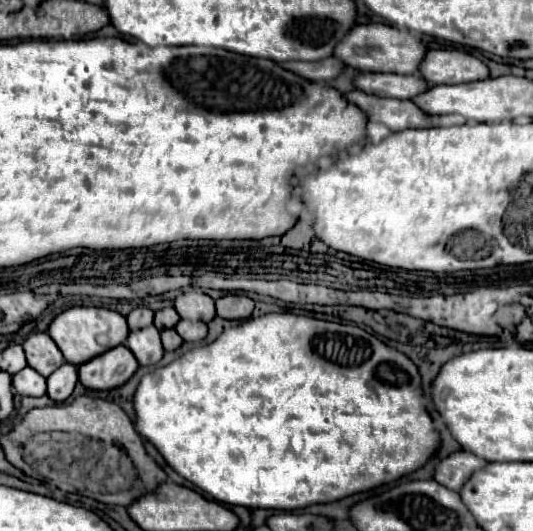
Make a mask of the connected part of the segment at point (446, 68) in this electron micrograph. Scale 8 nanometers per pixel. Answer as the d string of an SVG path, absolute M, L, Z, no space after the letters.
M458 49L428 51L420 65L422 77L434 87L440 83L468 83L490 77L490 69L478 57Z

